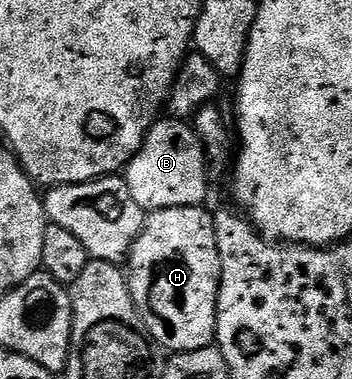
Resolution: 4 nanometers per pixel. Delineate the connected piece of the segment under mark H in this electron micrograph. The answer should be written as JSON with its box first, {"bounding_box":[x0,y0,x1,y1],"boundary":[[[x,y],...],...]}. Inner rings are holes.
{"bounding_box":[126,206,220,353],"boundary":[[[178,206],[177,208],[159,208],[151,213],[144,221],[144,228],[138,234],[131,252],[126,261],[126,275],[128,278],[128,289],[134,298],[134,306],[146,326],[149,336],[161,349],[169,348],[169,353],[189,352],[190,350],[202,350],[211,348],[216,344],[216,303],[220,293],[220,255],[218,254],[218,238],[214,234],[214,215],[207,212],[204,206]]]}

